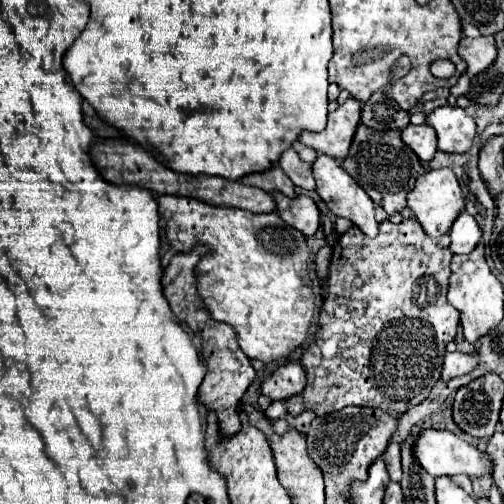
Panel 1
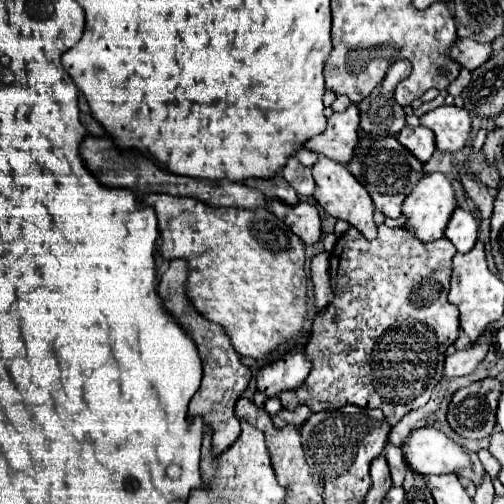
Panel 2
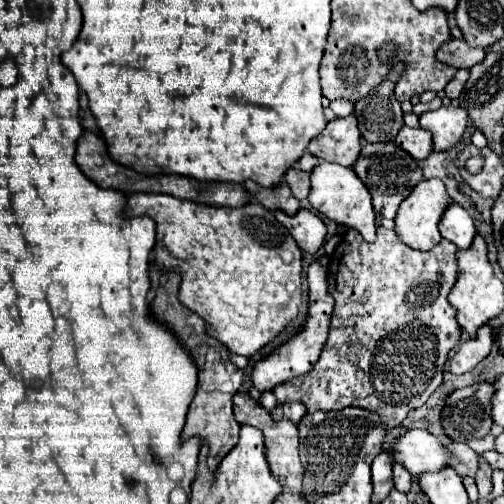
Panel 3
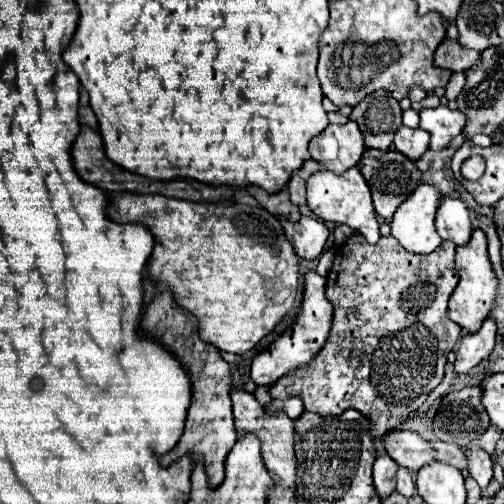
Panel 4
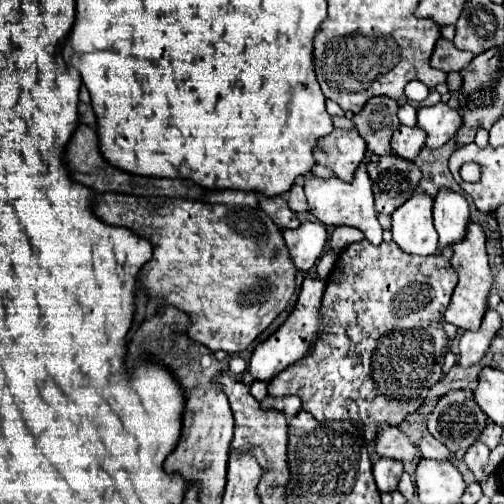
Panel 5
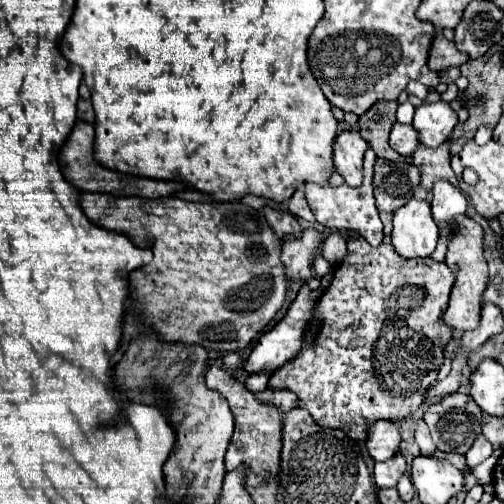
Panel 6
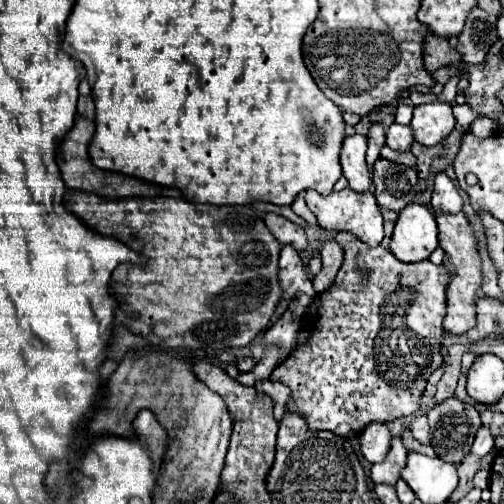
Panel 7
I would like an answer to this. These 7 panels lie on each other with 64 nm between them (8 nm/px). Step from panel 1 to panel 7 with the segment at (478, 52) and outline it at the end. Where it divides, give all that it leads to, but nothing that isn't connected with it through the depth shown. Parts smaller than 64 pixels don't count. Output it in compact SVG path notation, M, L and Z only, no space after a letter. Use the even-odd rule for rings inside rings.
M428 34L424 38L424 68L428 72L434 72L442 66L452 66L460 62L460 54L450 48L448 40L438 38L434 34Z

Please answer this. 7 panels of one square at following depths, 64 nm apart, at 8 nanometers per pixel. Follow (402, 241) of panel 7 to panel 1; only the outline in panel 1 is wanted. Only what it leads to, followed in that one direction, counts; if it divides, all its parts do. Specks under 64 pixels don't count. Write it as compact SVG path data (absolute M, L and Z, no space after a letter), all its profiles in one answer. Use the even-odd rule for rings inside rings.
M440 168L440 170L428 170L416 180L416 186L412 192L408 192L408 208L412 210L414 218L420 222L424 232L432 238L442 236L450 230L452 222L456 216L464 210L464 198L460 184L450 168Z

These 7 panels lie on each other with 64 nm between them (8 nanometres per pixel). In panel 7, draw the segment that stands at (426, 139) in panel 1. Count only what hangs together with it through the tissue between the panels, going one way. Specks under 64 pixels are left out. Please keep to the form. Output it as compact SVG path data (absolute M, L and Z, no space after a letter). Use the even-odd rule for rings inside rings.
M396 122L388 126L388 130L386 130L386 146L388 148L404 152L404 150L410 150L412 142L414 142L414 134L412 134L410 126L402 126Z

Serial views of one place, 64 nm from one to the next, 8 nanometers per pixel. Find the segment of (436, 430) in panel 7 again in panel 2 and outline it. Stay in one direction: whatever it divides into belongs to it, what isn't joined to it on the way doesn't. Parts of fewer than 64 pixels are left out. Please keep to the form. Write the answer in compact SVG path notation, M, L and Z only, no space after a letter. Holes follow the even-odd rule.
M496 378L478 380L454 392L446 420L462 438L486 438L496 426L496 406L502 382Z

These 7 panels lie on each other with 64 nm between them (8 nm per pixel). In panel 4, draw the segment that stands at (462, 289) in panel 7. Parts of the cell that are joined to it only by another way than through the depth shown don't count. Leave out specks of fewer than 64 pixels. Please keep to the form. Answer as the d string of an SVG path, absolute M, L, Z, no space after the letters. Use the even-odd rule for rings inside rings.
M480 228L472 230L472 236L470 236L468 244L456 248L456 270L460 274L460 282L454 290L454 294L450 296L448 318L452 322L456 322L460 328L464 328L466 332L478 332L482 322L492 312L492 304L494 304L494 298L496 298L496 286L498 286L496 274L490 266L488 252L486 252L486 234Z

